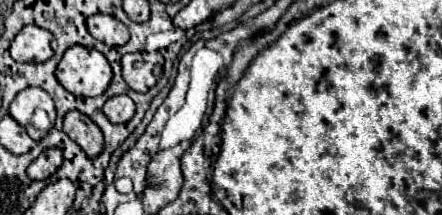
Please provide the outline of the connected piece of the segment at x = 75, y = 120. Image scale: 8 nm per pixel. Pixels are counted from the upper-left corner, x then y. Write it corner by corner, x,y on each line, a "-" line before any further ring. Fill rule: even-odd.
71,110
63,118
65,134
77,142
89,158
95,158
103,150
103,132
101,128
79,110

